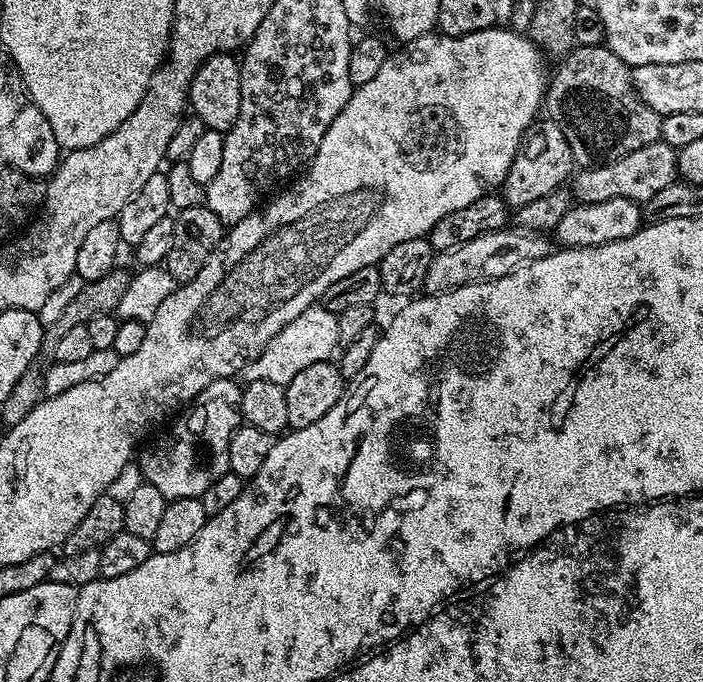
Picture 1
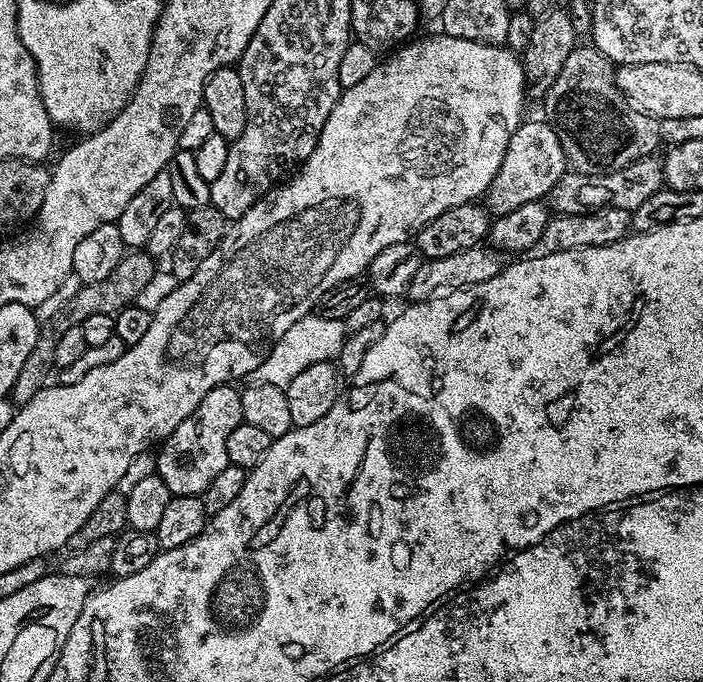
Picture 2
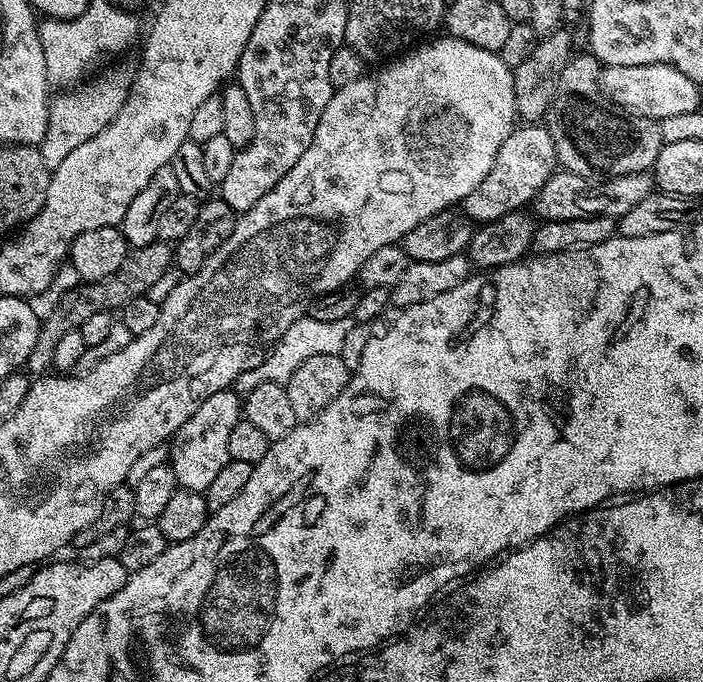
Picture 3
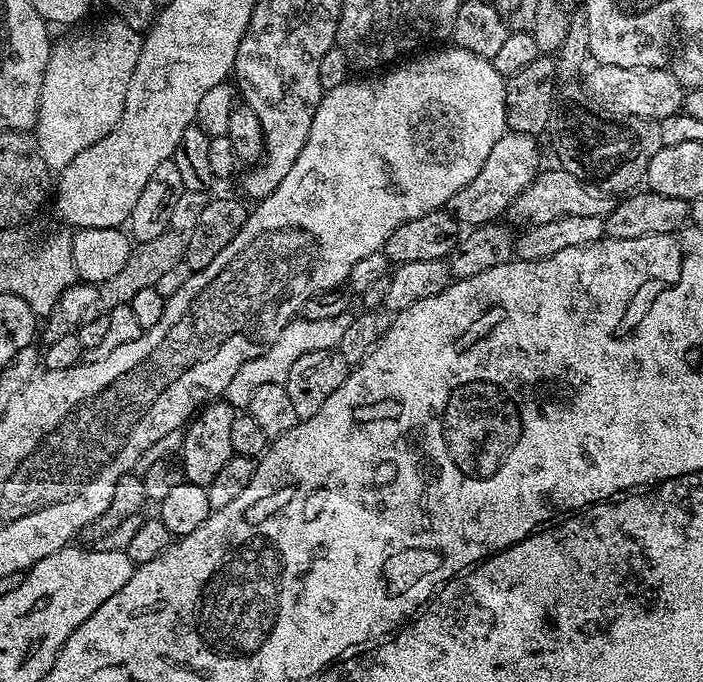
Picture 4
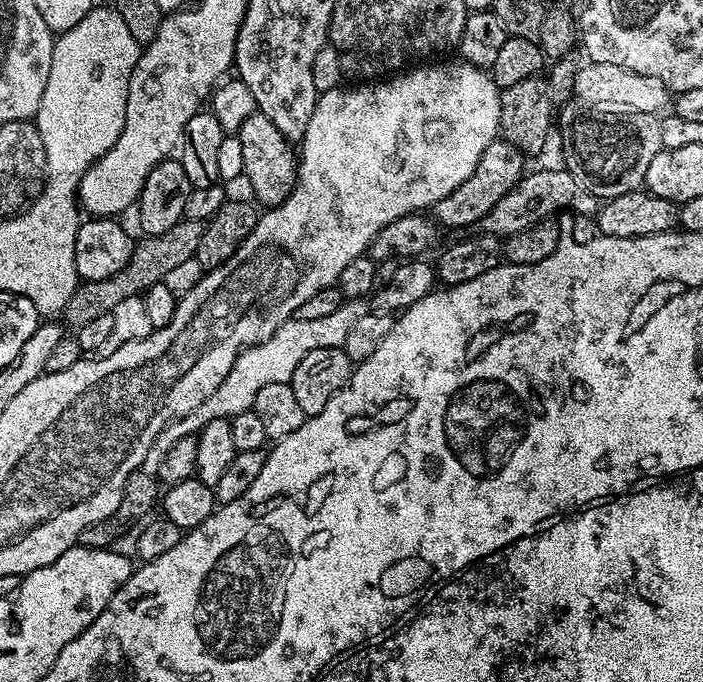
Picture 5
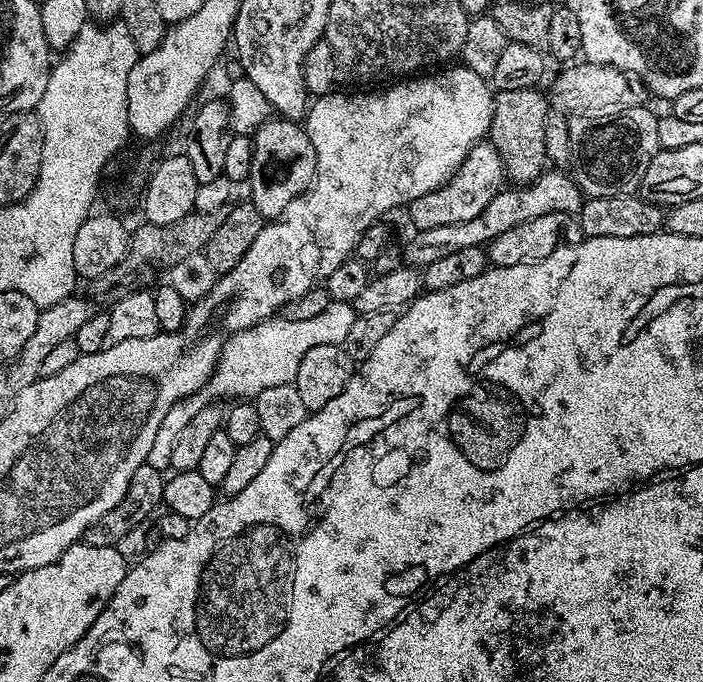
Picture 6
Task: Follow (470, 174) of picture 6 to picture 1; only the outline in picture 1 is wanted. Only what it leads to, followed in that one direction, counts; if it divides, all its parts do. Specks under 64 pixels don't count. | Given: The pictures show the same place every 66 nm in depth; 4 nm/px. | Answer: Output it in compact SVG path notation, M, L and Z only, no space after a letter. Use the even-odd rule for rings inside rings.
M547 118L537 119L520 140L520 148L516 151L514 162L506 174L502 185L504 201L509 209L515 210L526 206L526 202L535 202L543 198L555 188L565 183L564 179L571 177L574 172L574 161L570 154L570 142L566 142L566 134L558 130L558 126Z

